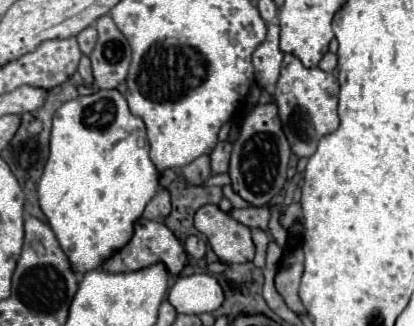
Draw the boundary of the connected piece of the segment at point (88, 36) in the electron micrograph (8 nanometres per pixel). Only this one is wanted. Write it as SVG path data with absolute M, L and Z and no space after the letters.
M91 25L91 27L87 27L85 31L81 31L81 33L77 35L77 43L79 43L79 49L81 49L81 53L85 53L85 55L91 55L91 51L93 51L93 45L97 43L97 29Z

